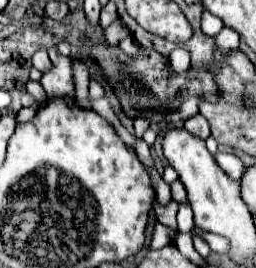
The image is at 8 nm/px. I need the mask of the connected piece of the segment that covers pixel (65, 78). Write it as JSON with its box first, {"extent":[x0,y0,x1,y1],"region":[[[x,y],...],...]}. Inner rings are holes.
{"extent":[40,45,75,99],"region":[[[57,45],[49,47],[49,57],[53,61],[53,69],[44,73],[40,80],[47,97],[53,99],[69,95],[73,99],[75,97],[75,91],[73,91],[73,69],[71,69],[69,57],[61,55],[57,51]]]}

